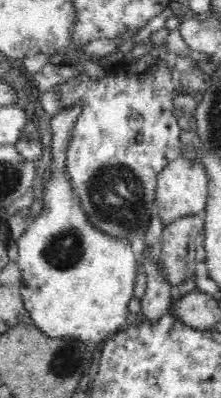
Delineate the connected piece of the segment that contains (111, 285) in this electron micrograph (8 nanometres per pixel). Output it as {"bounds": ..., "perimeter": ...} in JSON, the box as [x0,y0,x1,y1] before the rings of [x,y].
{"bounds":[17,105,138,346],"perimeter":[[[74,105],[60,111],[52,117],[52,177],[44,184],[43,207],[40,214],[26,226],[22,237],[17,241],[19,246],[17,266],[22,272],[21,298],[24,309],[31,316],[33,325],[37,325],[45,335],[60,339],[75,339],[81,343],[95,346],[104,338],[125,328],[125,320],[129,314],[129,302],[134,297],[138,257],[132,251],[132,245],[127,240],[116,240],[115,237],[99,231],[85,215],[77,193],[71,190],[71,179],[65,171],[65,154],[72,137],[73,127],[81,115],[83,105]]]}

